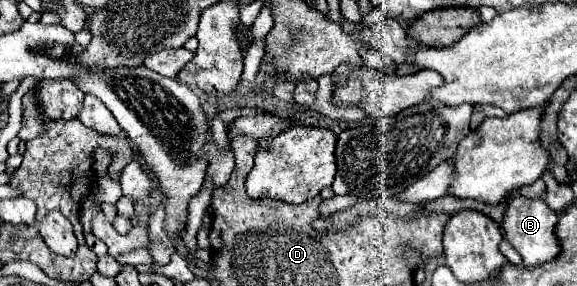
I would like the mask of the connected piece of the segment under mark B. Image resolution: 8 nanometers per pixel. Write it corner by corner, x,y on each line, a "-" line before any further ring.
515,195
513,199
509,199
507,213
503,219
503,231
509,239
509,243
523,257
523,265
539,267
539,265
545,265
545,263
559,257
561,245
559,245
559,239
555,235
557,221
559,221
559,215
555,211
551,211
547,207
547,203
541,199
527,199
523,195

